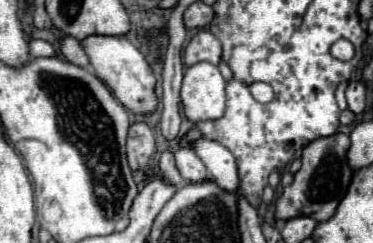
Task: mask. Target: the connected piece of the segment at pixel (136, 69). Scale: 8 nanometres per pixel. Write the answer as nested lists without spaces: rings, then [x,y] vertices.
[[[89,35],[81,41],[81,47],[89,55],[89,61],[97,73],[99,79],[107,83],[107,87],[113,91],[113,95],[123,103],[125,109],[131,109],[133,113],[151,113],[157,105],[155,99],[155,77],[143,57],[143,53],[129,43],[121,35]]]

